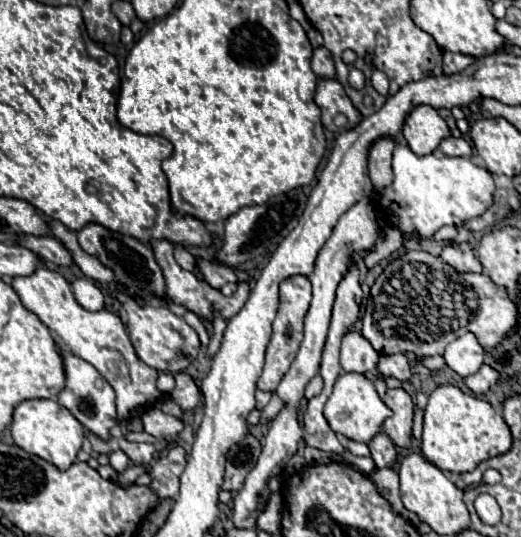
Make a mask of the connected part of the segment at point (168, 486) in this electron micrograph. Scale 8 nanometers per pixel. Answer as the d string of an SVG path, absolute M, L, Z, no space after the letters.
M182 446L168 448L152 464L154 466L148 468L148 472L154 476L154 480L150 484L152 490L160 496L160 500L174 498L178 494L180 474L184 472L184 466L186 466L186 452L184 452L184 448Z

